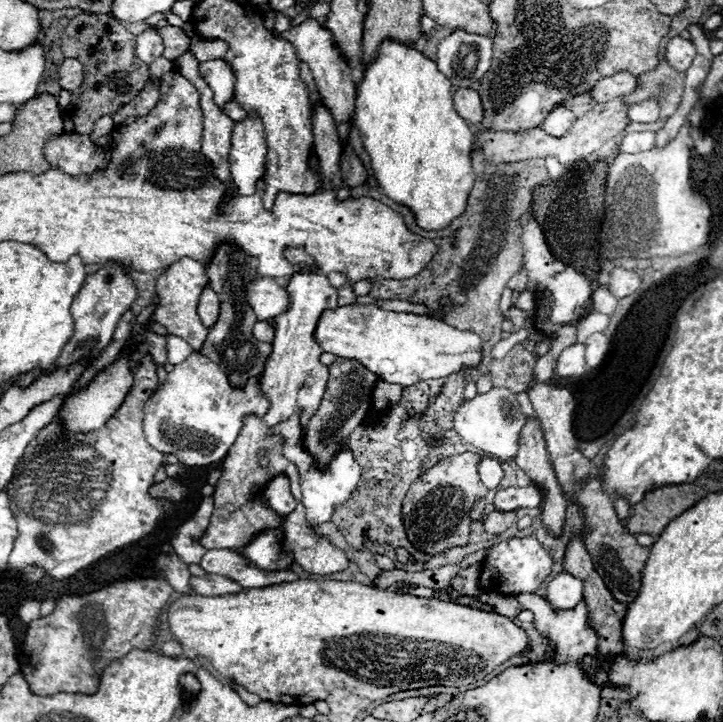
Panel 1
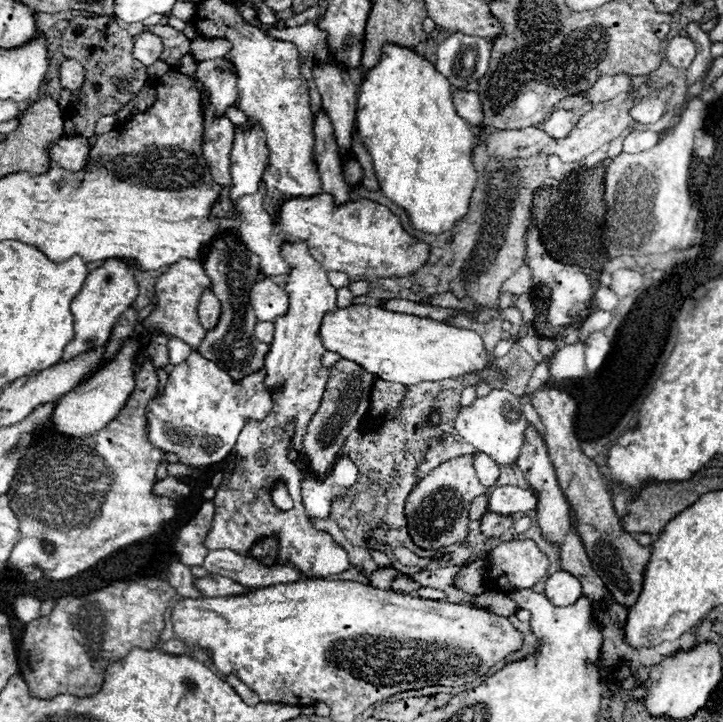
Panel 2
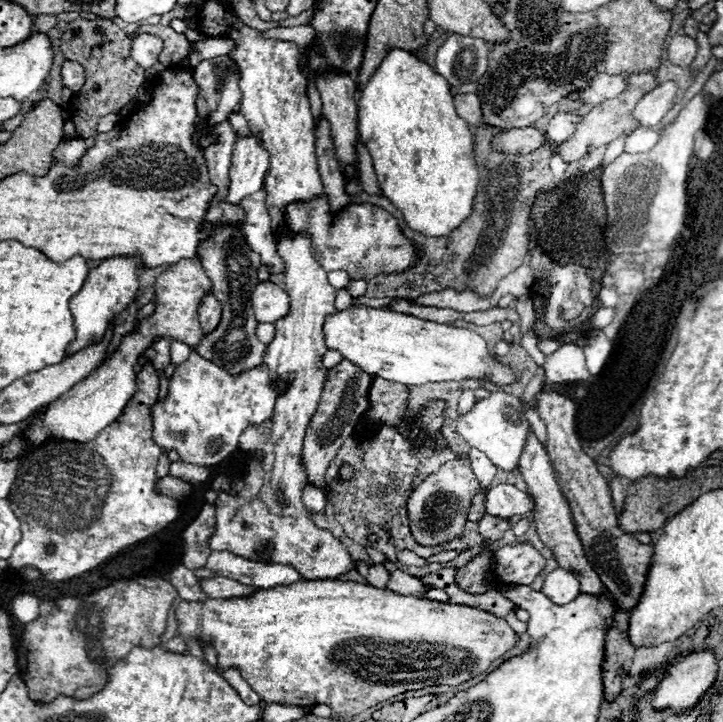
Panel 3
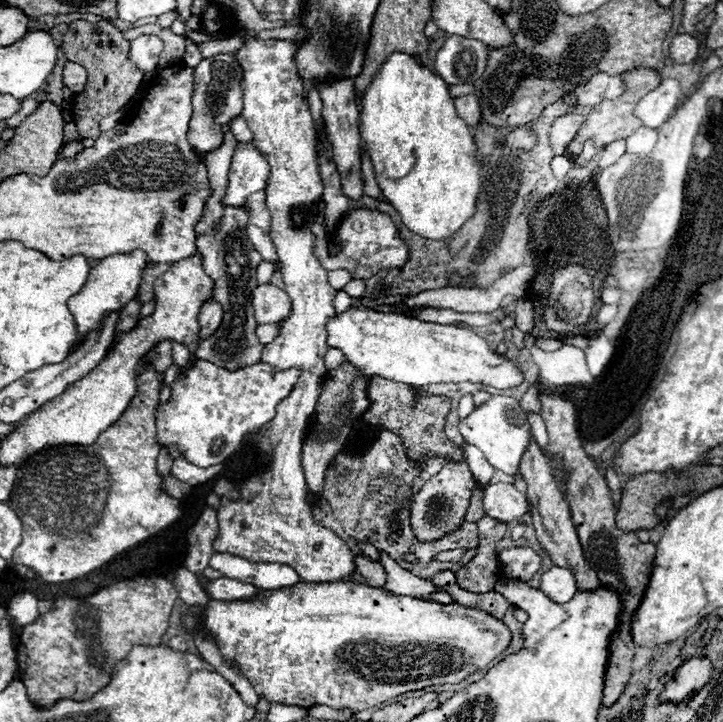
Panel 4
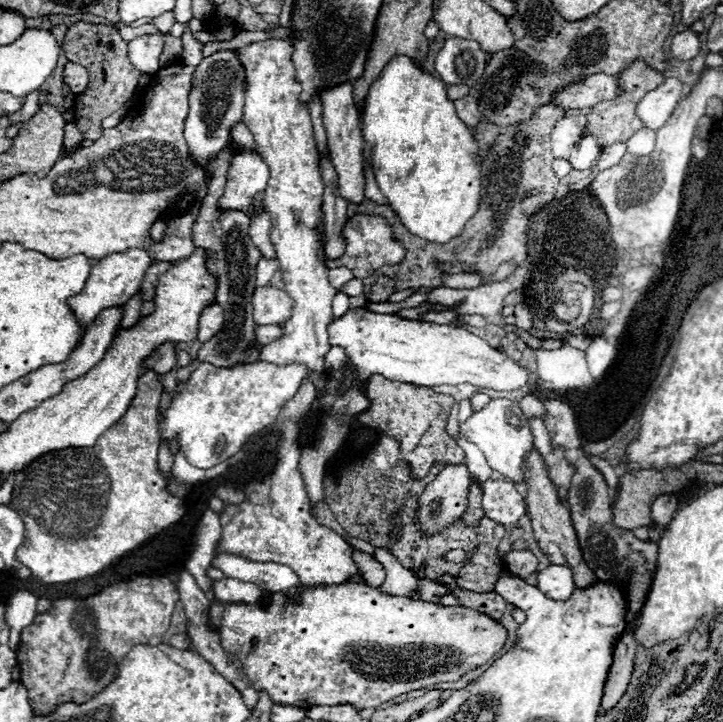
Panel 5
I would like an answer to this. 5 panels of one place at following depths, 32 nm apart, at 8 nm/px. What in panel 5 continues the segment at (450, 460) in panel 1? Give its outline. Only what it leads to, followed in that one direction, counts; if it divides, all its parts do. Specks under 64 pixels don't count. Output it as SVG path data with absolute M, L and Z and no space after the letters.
M454 464L454 466L444 466L440 474L426 484L424 492L418 498L418 528L424 536L432 536L436 532L442 532L448 528L452 522L458 522L462 514L466 512L468 506L468 490L470 490L472 474L468 472L466 464Z

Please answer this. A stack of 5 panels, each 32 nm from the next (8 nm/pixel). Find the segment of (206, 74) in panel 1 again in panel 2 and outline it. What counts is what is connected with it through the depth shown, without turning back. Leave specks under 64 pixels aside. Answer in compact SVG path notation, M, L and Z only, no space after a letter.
M226 58L198 62L198 80L204 82L206 90L210 90L210 102L218 114L224 114L228 106L236 104L238 88L236 88L236 70L234 64Z

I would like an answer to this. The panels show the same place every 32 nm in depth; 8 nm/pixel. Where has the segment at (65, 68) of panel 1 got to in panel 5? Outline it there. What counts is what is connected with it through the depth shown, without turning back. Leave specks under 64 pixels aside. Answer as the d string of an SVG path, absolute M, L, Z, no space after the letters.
M68 62L64 66L64 84L70 88L70 92L74 94L80 94L86 90L88 86L88 70L80 64L74 64L74 62Z

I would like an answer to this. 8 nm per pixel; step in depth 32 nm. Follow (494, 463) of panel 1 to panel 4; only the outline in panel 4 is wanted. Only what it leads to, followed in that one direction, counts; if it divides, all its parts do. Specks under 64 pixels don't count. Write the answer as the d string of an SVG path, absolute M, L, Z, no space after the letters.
M466 444L464 456L466 456L468 466L470 466L472 474L476 476L478 484L480 484L480 486L486 486L486 484L490 482L492 474L494 474L494 466L486 460L486 456L484 456L478 448L474 448L474 446L470 446L470 444Z

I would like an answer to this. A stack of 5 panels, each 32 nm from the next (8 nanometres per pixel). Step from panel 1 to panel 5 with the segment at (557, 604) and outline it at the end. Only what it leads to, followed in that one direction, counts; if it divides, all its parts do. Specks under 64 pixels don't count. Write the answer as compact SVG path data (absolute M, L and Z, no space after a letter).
M548 566L544 570L538 572L538 590L542 590L546 596L550 596L552 600L568 600L574 592L574 578L570 568L566 566Z

